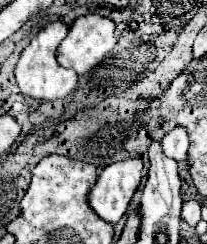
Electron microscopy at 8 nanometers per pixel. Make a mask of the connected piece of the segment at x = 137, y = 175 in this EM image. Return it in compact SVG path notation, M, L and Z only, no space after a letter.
M127 159L113 165L107 165L93 189L89 191L89 207L107 223L117 223L141 183L143 163L139 159Z

